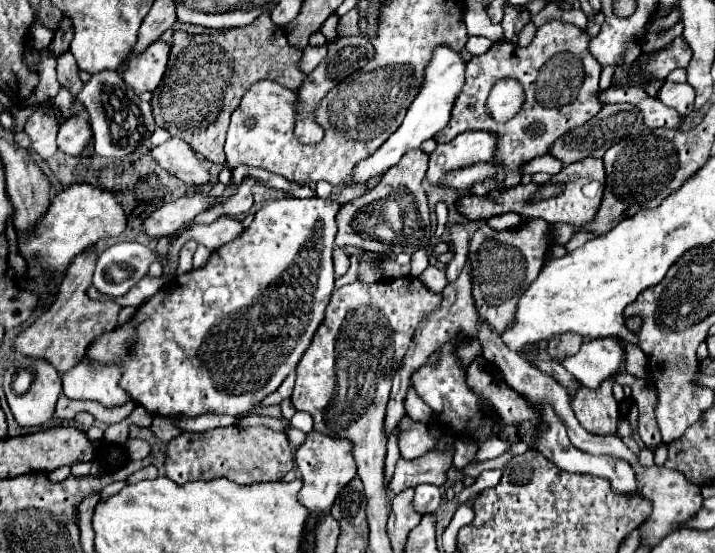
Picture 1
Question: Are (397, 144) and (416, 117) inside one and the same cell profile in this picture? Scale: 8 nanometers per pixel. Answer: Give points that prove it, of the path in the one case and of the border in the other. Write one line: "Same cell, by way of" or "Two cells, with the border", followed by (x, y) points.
Same cell, by way of (409, 131)

